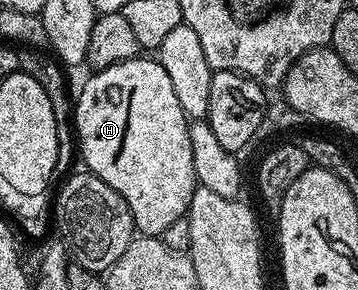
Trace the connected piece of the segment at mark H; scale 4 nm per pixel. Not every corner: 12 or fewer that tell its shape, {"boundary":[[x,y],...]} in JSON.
{"boundary":[[161,62],[75,97],[84,168],[160,237],[199,187]]}

